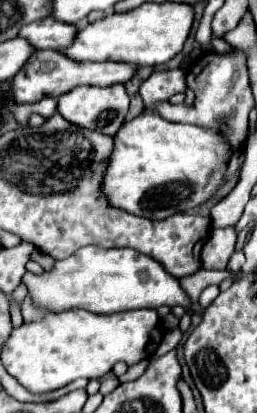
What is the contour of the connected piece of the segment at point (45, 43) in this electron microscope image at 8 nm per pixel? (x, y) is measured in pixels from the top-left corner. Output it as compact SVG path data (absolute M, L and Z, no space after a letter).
M47 17L43 21L35 21L35 23L21 27L19 35L29 39L35 49L61 51L73 43L77 31L79 31L77 25L69 25L69 23L57 21L53 17Z

